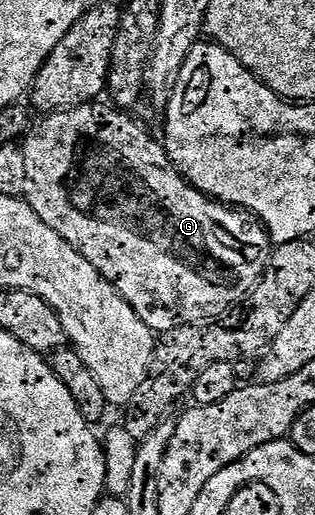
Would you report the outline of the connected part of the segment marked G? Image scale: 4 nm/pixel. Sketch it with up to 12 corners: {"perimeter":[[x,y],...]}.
{"perimeter":[[96,100],[25,134],[24,201],[158,335],[269,234]]}

